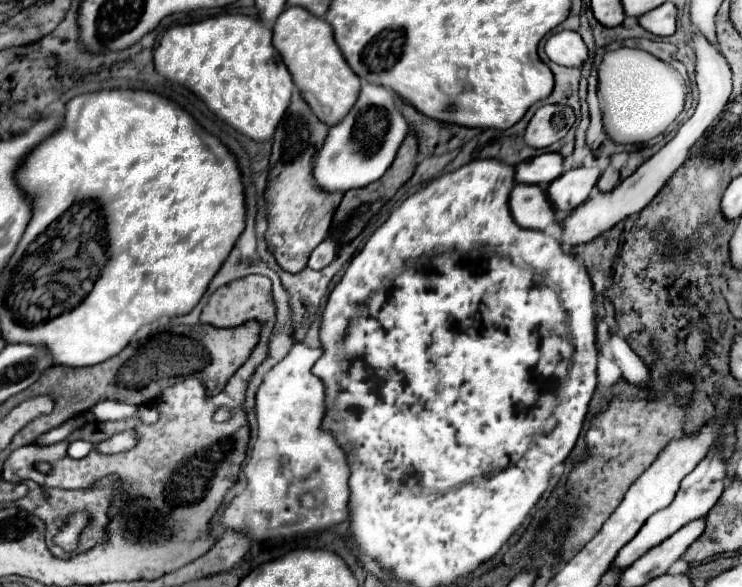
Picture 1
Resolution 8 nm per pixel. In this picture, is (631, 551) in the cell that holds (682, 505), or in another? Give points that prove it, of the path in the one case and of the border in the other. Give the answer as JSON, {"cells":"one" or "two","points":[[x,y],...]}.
{"cells":"one","points":[[656,528]]}

